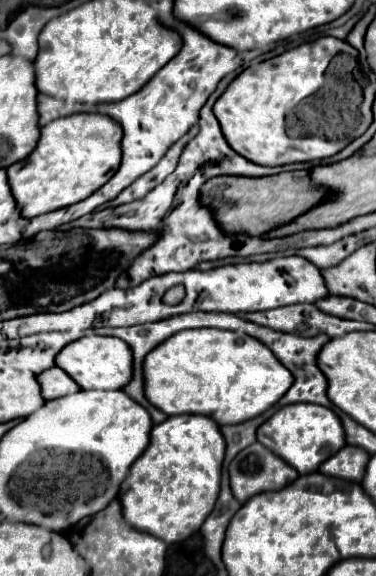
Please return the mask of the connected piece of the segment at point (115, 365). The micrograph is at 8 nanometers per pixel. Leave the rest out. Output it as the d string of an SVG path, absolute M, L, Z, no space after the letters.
M85 336L61 350L57 354L57 366L65 370L73 382L79 384L81 390L121 390L129 380L133 372L133 356L129 346L121 342L119 338L111 336Z

